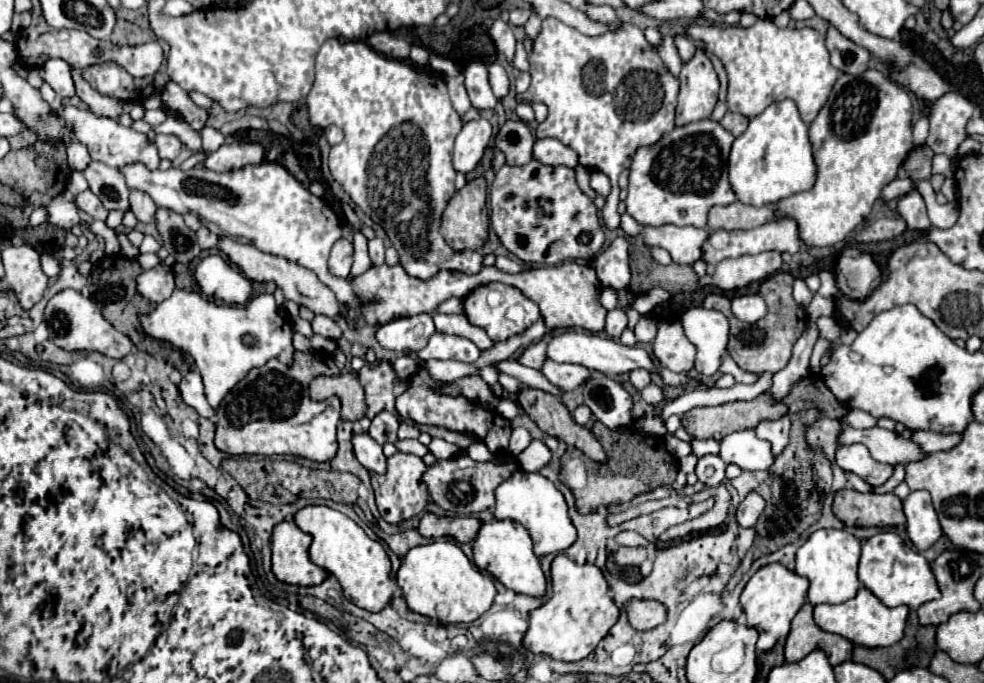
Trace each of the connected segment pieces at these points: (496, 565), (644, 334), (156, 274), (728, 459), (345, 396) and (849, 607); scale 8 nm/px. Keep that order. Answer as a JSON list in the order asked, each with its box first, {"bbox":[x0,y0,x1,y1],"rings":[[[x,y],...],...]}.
[{"bbox":[473,520,547,598],"rings":[[[497,520],[493,524],[483,524],[473,542],[473,560],[479,570],[483,570],[483,566],[487,566],[487,572],[495,580],[499,580],[505,588],[509,588],[517,594],[541,598],[547,592],[547,582],[545,582],[545,574],[541,570],[539,558],[531,550],[531,536],[519,522]]]},{"bbox":[635,316,657,342],"rings":[[[643,316],[641,322],[635,326],[636,340],[639,342],[651,342],[657,334],[657,322],[651,316]]]},{"bbox":[137,264,175,302],"rings":[[[165,264],[155,266],[151,270],[145,270],[139,278],[137,278],[137,286],[139,292],[151,300],[151,302],[163,302],[167,300],[167,296],[171,296],[171,292],[175,290],[175,282],[173,282],[173,272],[171,268],[167,268]]]},{"bbox":[719,430,773,470],"rings":[[[753,430],[727,434],[719,446],[723,462],[737,464],[741,470],[767,470],[773,464],[769,442],[759,440]]]},{"bbox":[309,372,367,420],"rings":[[[353,372],[339,376],[319,376],[311,382],[309,394],[311,400],[327,400],[329,396],[337,396],[343,404],[341,418],[345,420],[361,420],[367,414],[363,386]]]},{"bbox":[813,588,909,648],"rings":[[[861,588],[855,598],[847,600],[843,604],[817,604],[815,612],[813,612],[815,622],[821,630],[839,634],[839,636],[847,638],[849,642],[861,644],[861,646],[867,646],[867,648],[883,648],[883,646],[893,646],[895,642],[899,642],[903,638],[907,614],[909,614],[907,606],[887,608],[867,588]]]}]

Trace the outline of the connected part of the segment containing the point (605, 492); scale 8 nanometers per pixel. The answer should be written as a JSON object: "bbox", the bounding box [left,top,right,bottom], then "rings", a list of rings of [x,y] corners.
{"bbox":[573,420,677,514],"rings":[[[599,420],[593,424],[591,432],[601,442],[601,446],[607,454],[617,452],[617,460],[611,454],[607,456],[607,462],[603,462],[603,464],[583,460],[585,462],[585,472],[587,472],[587,484],[585,484],[585,488],[573,490],[575,504],[577,504],[577,510],[581,514],[589,514],[589,512],[597,510],[599,506],[629,502],[637,494],[651,492],[657,486],[671,486],[675,482],[677,460],[667,452],[665,444],[663,444],[663,438],[653,438],[653,436],[647,436],[639,430],[627,430],[623,434],[617,434],[617,432],[609,430]]]}

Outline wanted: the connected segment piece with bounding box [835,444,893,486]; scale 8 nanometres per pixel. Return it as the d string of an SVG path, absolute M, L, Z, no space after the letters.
M851 444L851 446L841 446L835 454L835 462L845 470L845 472L853 472L857 476L861 476L865 482L869 482L871 486L881 486L885 484L891 474L893 474L893 466L889 464L881 464L877 462L867 448L863 448L863 444Z

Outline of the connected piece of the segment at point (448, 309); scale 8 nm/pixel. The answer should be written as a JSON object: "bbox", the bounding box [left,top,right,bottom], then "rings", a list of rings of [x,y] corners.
{"bbox":[437,298,463,314],"rings":[[[459,298],[445,300],[443,304],[439,304],[437,310],[445,312],[445,314],[463,314],[463,300],[459,300]]]}

